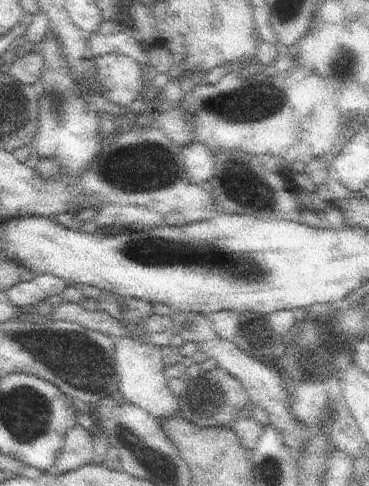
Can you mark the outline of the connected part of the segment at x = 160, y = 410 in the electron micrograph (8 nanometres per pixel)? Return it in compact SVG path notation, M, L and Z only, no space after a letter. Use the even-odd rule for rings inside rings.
M114 337L112 345L114 345L112 361L114 361L116 381L118 381L118 391L122 393L126 403L136 405L138 409L142 409L154 419L176 417L180 413L180 399L172 395L168 389L168 381L164 377L164 365L160 357L160 347L154 347L150 343L140 343L128 337Z

